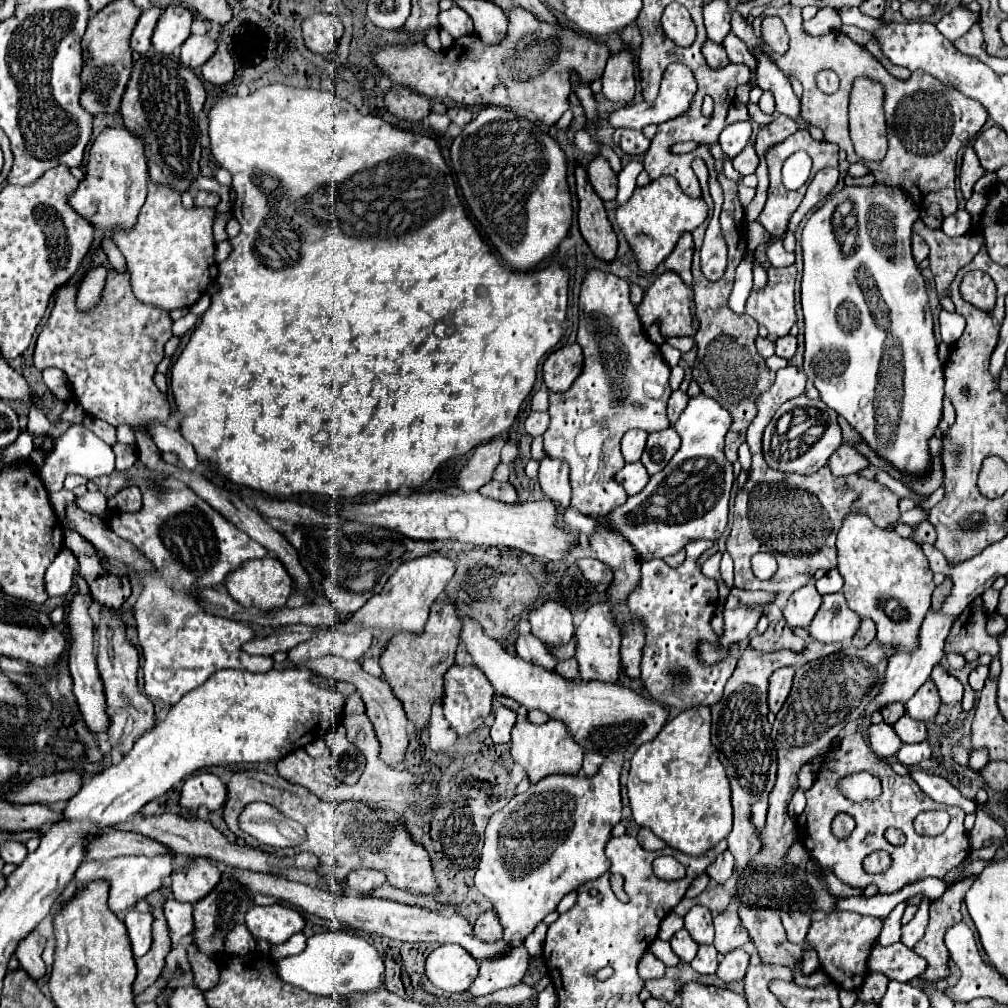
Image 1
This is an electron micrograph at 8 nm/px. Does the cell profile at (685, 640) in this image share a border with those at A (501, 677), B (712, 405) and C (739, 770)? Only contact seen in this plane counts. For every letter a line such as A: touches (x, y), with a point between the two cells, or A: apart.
A: touches (656, 700)
B: touches (699, 538)
C: touches (725, 685)

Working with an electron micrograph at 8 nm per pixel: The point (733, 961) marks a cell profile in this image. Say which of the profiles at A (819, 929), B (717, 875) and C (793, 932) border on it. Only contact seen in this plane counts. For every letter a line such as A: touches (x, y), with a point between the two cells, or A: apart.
A: apart
B: apart
C: apart

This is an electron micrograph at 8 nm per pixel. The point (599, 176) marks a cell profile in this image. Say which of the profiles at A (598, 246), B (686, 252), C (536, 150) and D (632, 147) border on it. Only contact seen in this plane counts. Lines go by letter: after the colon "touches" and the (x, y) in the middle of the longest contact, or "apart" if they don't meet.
A: touches (592, 185)
B: apart
C: apart
D: apart

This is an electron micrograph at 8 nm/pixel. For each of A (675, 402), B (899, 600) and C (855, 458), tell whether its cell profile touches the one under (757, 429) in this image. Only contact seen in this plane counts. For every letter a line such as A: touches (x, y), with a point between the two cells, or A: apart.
A: apart
B: touches (841, 527)
C: touches (839, 476)

